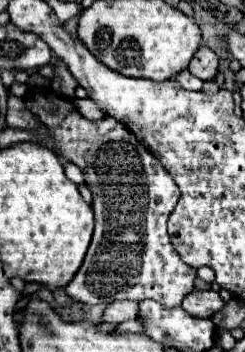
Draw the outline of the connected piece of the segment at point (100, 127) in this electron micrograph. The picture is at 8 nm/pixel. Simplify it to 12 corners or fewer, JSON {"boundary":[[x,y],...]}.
{"boundary":[[56,93],[26,107],[94,195],[66,285],[84,305],[176,307],[196,269],[168,237],[180,189],[114,119]]}

